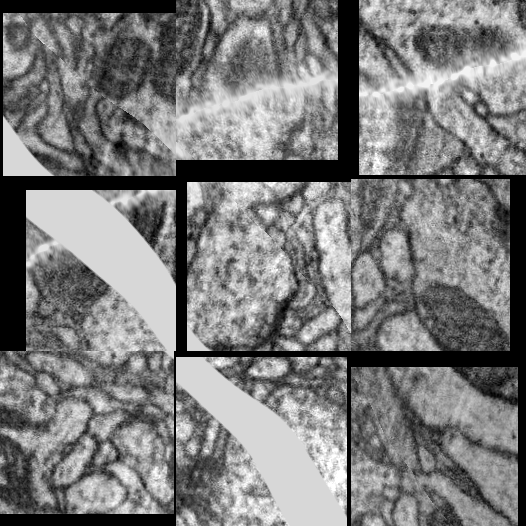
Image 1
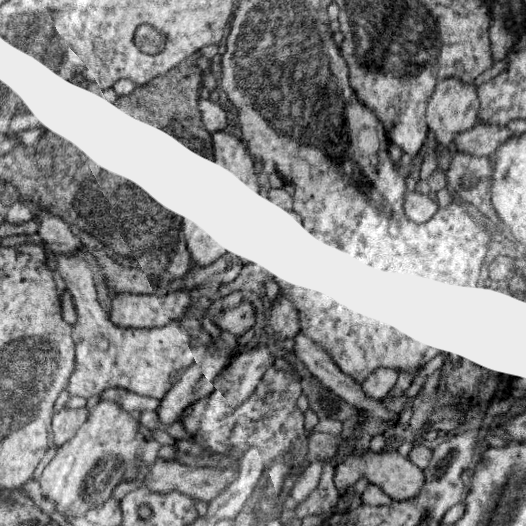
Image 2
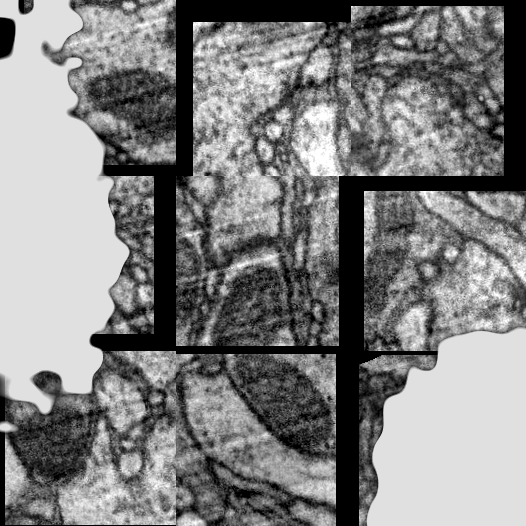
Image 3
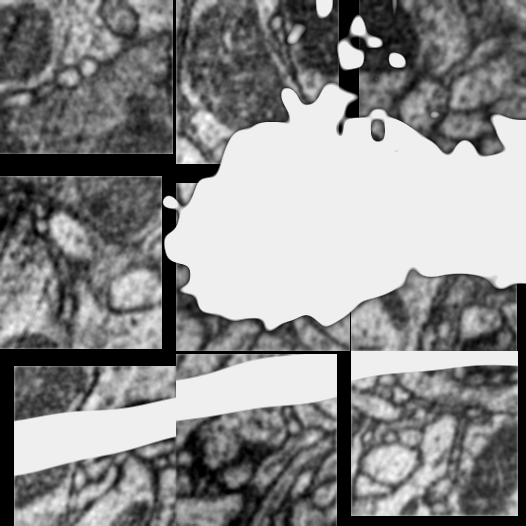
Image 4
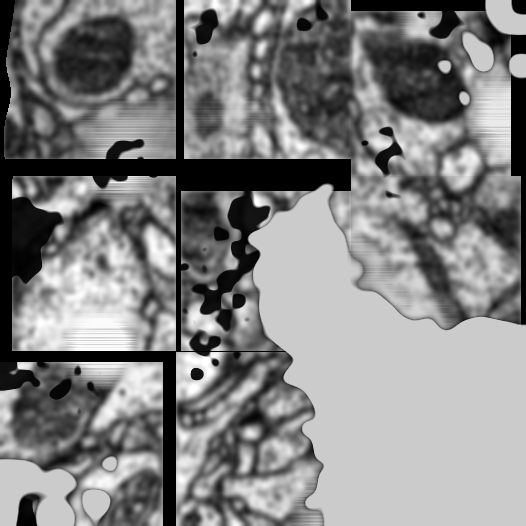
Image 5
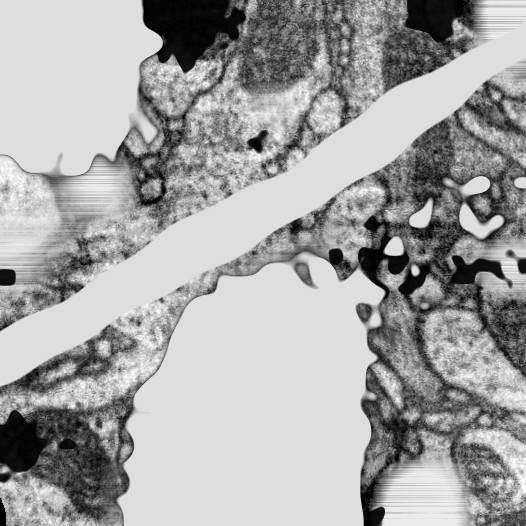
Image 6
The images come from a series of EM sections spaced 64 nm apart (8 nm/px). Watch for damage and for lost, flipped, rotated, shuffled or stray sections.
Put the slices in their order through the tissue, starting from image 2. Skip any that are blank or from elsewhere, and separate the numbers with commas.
2, 4, 5, 6, 3, 1

